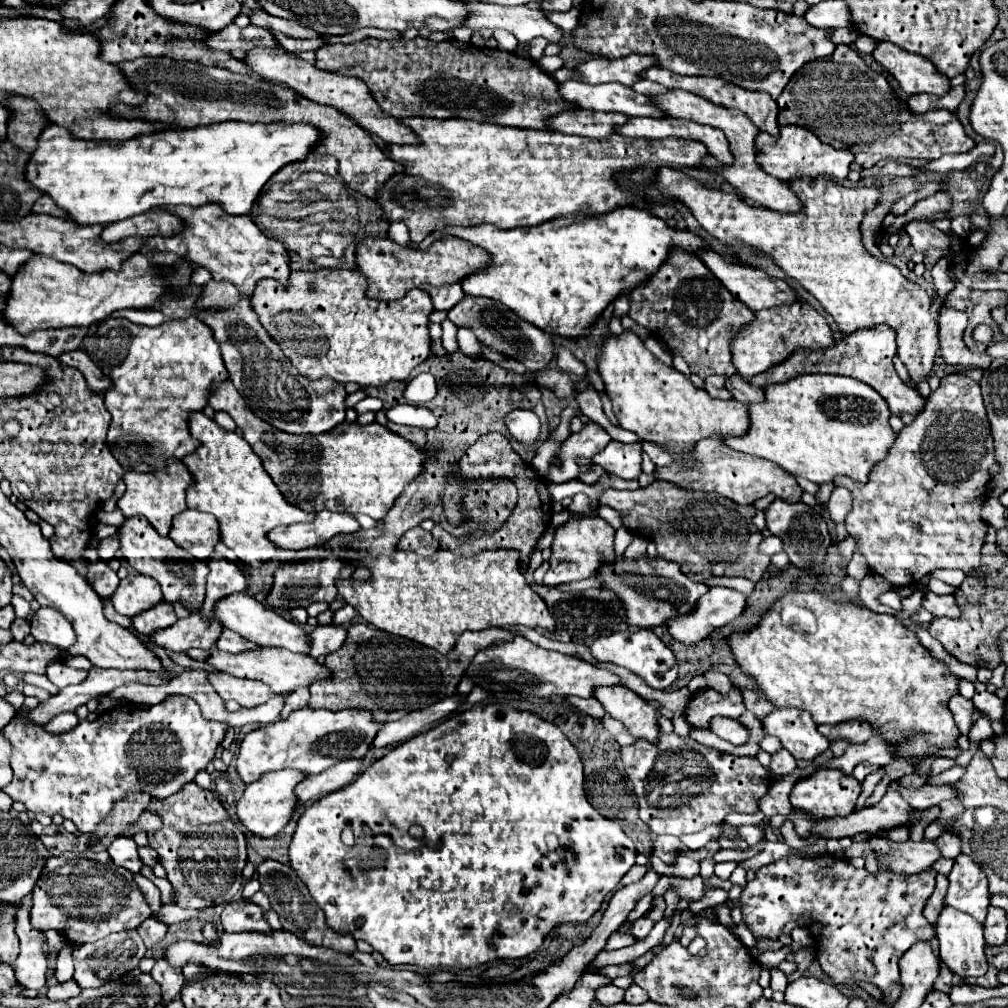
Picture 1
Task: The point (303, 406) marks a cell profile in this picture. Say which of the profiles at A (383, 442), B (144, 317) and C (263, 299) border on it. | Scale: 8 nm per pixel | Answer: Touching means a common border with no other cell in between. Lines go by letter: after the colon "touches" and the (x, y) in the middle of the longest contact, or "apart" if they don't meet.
A: touches (266, 420)
B: touches (162, 313)
C: touches (298, 370)

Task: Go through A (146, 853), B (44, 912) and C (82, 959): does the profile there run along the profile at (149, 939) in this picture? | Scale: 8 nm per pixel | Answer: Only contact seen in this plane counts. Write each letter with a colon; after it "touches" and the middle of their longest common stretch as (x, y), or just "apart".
A: apart
B: touches (143, 921)
C: touches (141, 939)

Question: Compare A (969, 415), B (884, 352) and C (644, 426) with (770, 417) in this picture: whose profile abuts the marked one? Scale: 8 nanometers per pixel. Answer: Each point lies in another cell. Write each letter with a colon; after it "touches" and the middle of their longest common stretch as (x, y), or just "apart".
A: touches (871, 467)
B: touches (837, 375)
C: touches (748, 426)

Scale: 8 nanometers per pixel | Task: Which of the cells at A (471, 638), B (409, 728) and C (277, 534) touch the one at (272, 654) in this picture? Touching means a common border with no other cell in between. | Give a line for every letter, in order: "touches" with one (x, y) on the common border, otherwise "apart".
A: touches (322, 679)
B: apart
C: apart

